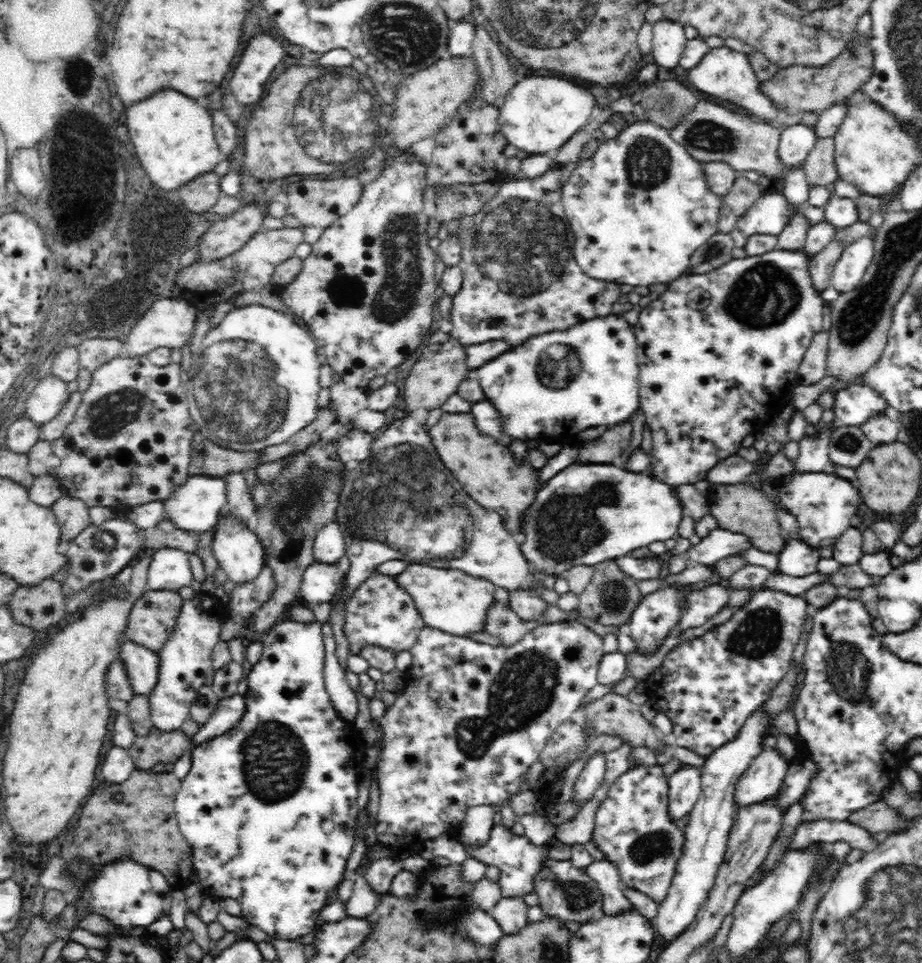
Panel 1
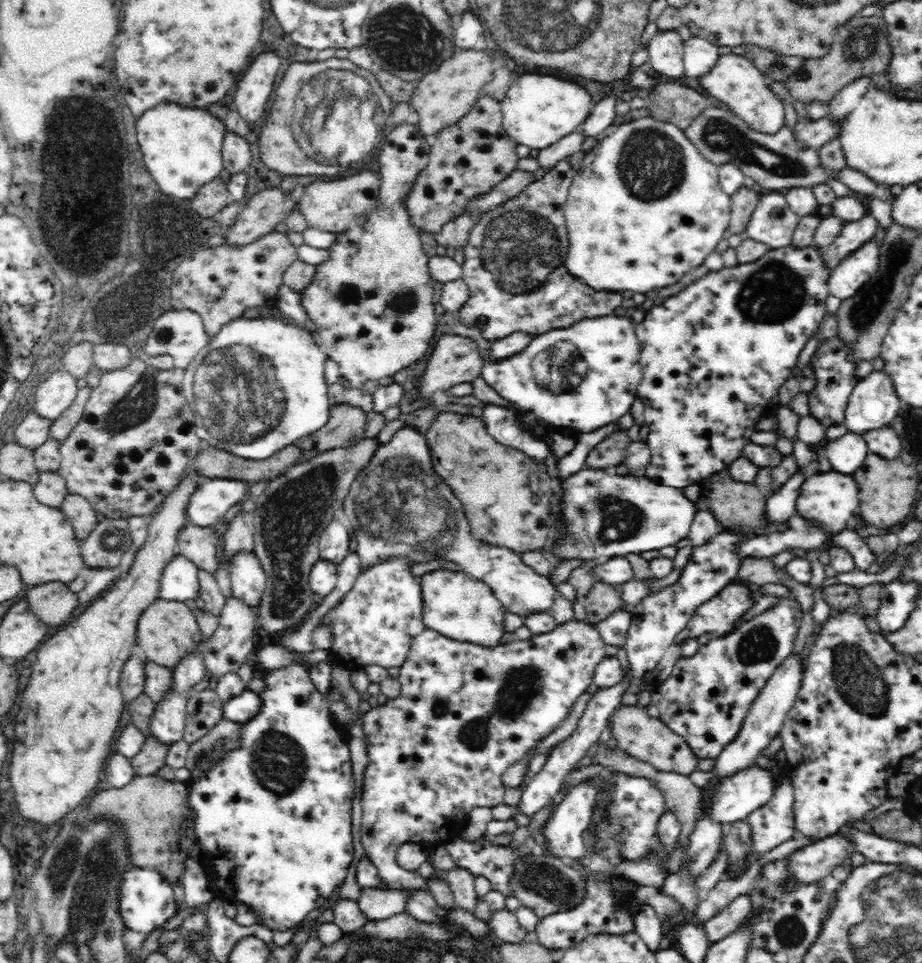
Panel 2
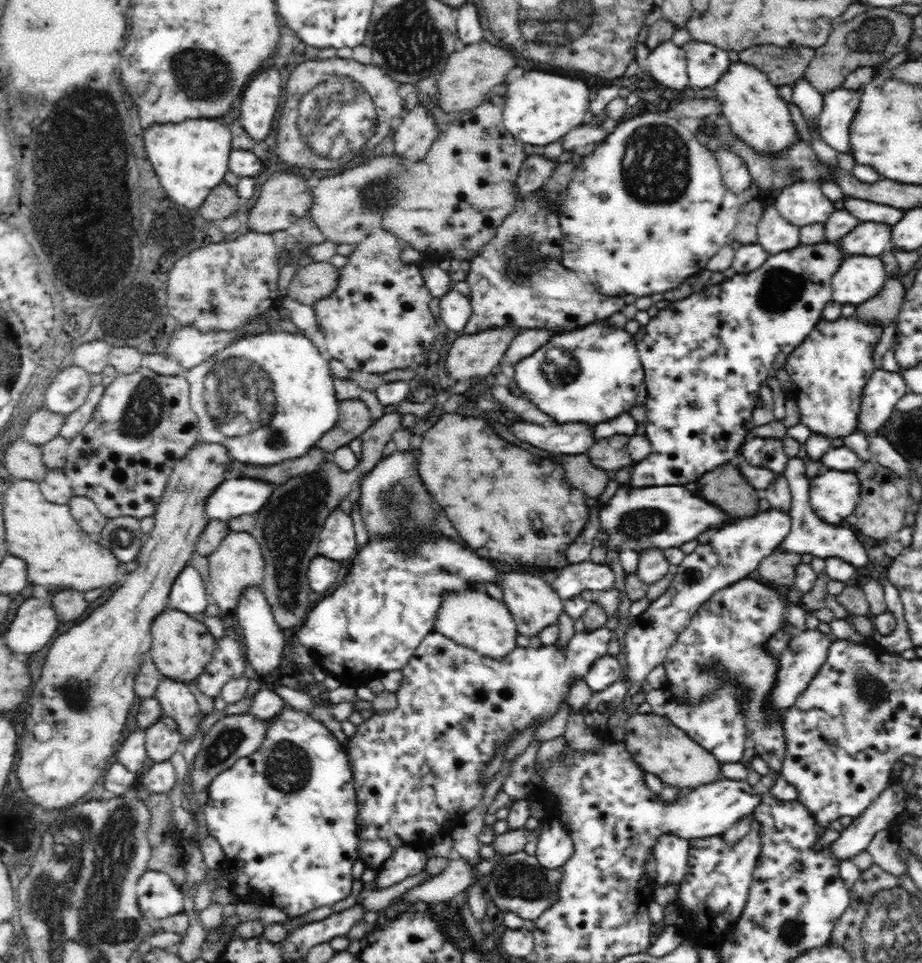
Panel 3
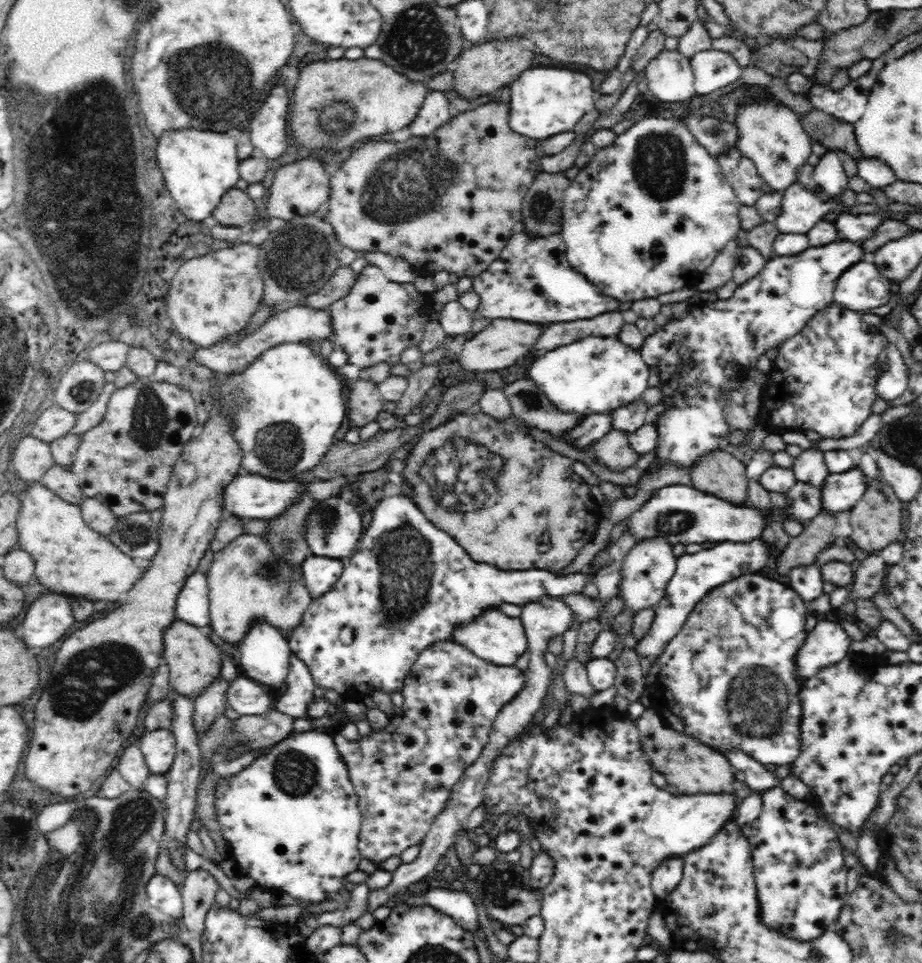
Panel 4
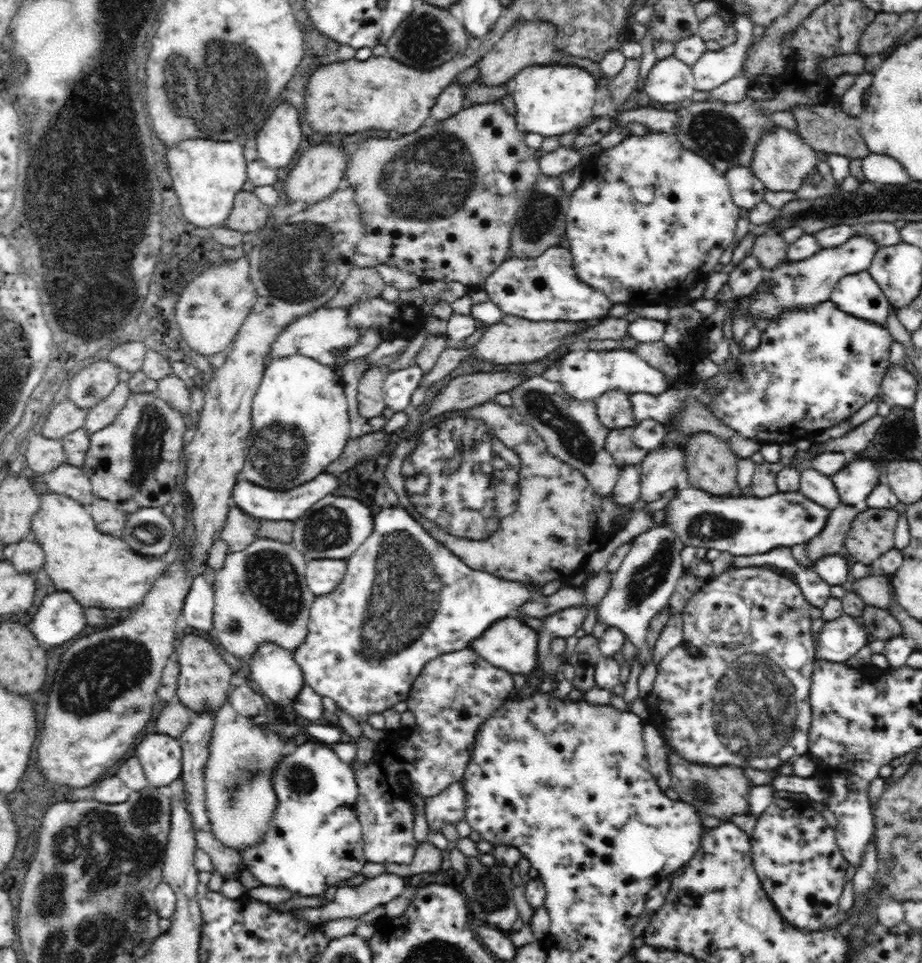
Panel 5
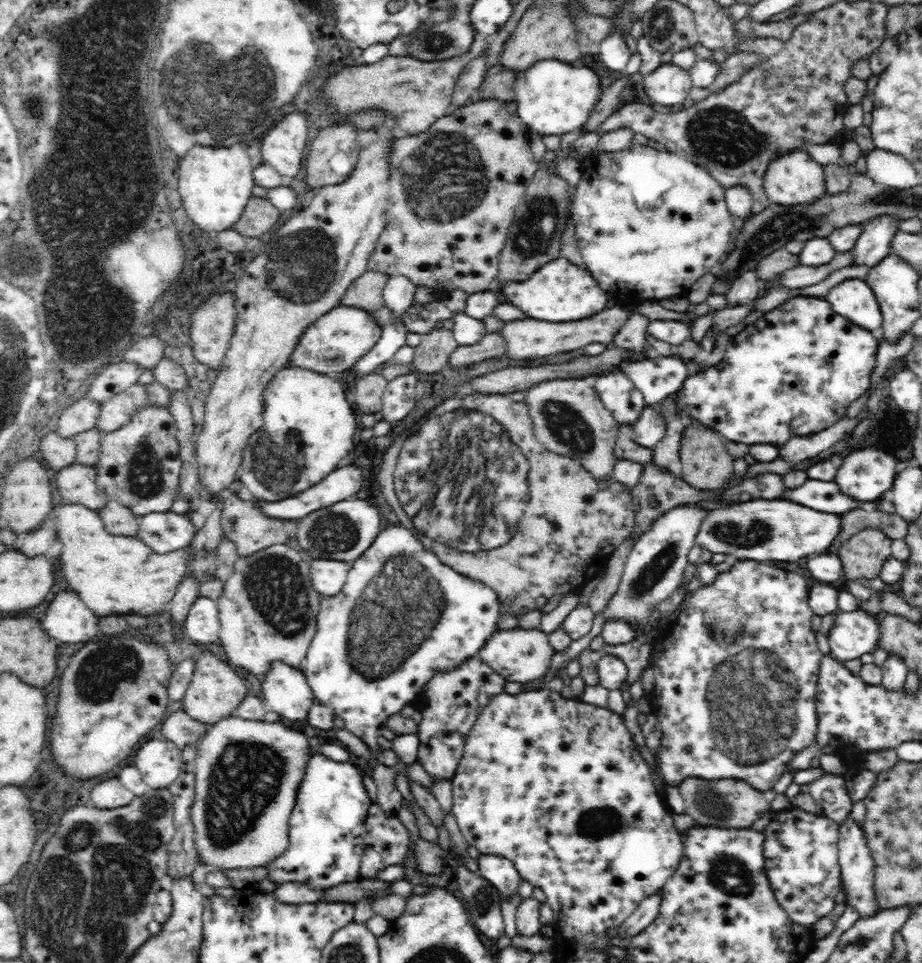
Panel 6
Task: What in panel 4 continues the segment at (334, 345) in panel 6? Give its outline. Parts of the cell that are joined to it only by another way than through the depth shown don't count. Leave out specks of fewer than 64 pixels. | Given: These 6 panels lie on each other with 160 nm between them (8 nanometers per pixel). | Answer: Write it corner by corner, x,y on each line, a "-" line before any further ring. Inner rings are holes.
297,305
294,308
288,308
284,312
278,312
274,316
268,318
266,324
256,330
254,334
248,334
244,340
239,340
239,336
232,336
228,342
216,344
212,348
198,348
195,360
202,366
208,366
215,374
233,373
240,374
248,368
248,364
252,360
256,360
258,356
266,352
269,348
274,348
280,344
305,344
314,343
314,345
322,345
323,341
332,338
332,315
328,309
314,309
307,305

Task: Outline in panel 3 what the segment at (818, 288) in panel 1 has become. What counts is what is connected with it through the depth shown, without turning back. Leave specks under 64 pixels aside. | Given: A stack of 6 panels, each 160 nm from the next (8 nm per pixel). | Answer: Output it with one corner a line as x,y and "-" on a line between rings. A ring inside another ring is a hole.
864,222
856,225
842,240
841,251
849,255
868,255
879,257
888,250
893,227
883,222

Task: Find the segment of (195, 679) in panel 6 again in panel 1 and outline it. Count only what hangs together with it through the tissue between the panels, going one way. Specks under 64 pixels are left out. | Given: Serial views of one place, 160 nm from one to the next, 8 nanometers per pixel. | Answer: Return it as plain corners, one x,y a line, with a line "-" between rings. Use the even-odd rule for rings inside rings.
147,588
129,610
126,638
158,652
175,623
182,600
174,589

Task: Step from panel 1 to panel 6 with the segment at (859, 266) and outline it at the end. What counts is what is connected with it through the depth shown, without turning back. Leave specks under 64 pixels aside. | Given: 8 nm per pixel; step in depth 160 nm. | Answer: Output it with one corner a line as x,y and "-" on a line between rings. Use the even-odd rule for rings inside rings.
847,279
824,295
833,312
860,328
868,329
877,339
883,334
883,314
866,280

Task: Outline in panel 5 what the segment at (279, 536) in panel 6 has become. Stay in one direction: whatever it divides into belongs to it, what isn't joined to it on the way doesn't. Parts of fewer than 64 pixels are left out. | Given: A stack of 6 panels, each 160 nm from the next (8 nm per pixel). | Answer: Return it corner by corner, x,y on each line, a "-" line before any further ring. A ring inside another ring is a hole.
234,505
229,508
226,522
220,531
221,540
228,545
230,552
241,551
260,538
257,530
261,527
261,522
261,519
254,519

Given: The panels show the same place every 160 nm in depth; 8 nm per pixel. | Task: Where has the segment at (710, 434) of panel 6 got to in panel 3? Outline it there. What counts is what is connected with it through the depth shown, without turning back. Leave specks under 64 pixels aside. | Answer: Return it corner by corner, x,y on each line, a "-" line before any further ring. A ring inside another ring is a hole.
737,461
720,464
720,467
704,472
695,483
699,496
738,519
754,514
758,510
758,502
762,500
761,493
744,478

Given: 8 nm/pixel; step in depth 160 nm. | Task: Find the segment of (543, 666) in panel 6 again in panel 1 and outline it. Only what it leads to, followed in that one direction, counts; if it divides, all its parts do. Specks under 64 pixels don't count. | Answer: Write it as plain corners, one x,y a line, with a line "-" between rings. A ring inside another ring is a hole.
408,563
404,572
393,576
397,586
410,596
425,626
458,636
481,632
488,605
494,601
495,584
486,577
472,576
458,569
436,568
432,564

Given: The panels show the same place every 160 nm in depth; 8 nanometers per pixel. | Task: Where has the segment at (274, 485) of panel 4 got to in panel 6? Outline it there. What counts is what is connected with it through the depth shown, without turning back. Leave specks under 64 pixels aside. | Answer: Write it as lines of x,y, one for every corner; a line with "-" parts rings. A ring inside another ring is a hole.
355,464
338,467
338,470
333,470
328,473
318,484
312,485
310,488
304,489
304,492
299,492
296,496
280,499
280,502
260,502
261,512
271,518
282,520
299,520
304,518
306,514
314,512
316,509
327,507
331,504
336,504
338,501
357,498
354,494
358,494
364,488
364,475
362,469

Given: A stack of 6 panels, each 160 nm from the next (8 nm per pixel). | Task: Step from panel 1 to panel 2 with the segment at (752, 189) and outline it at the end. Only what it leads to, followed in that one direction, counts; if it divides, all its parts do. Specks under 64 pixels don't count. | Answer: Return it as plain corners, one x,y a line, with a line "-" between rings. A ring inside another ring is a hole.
742,185
734,194
729,195
731,200
731,211
728,230
726,235
740,234
743,236
743,230
747,225
752,211
758,204
761,194
752,191
750,188

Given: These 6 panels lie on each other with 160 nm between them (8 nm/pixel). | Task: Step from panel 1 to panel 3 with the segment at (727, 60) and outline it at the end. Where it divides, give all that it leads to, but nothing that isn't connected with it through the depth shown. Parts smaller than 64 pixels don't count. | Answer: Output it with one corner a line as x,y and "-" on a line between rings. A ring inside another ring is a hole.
740,61
730,63
728,70
714,87
731,132
740,141
750,145
756,153
766,157
777,157
785,153
796,141
801,140
790,117
789,104
778,95
777,86
754,65

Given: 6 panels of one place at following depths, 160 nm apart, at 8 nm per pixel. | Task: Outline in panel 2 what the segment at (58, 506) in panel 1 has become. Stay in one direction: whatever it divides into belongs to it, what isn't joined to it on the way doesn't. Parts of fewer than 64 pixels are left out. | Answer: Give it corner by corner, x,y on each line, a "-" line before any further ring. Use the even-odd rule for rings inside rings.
68,494
64,497
59,509
68,518
69,526
73,528
73,536
77,540
85,539
98,524
97,512
83,496

